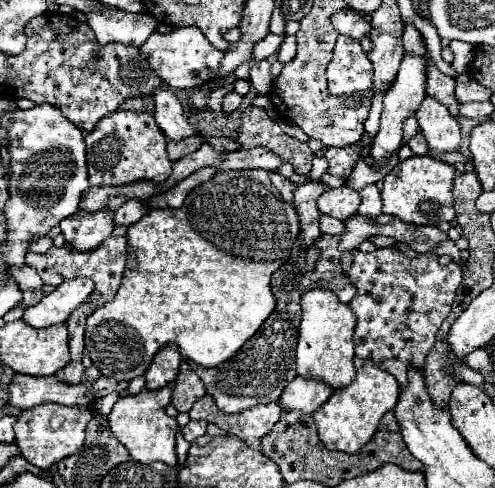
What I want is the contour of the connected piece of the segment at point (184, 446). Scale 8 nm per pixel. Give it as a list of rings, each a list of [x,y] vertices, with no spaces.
[[[178,431],[178,433],[176,433],[176,453],[178,453],[178,465],[180,465],[180,467],[186,465],[188,449],[190,449],[190,443],[188,443],[188,441],[182,437],[182,433]]]

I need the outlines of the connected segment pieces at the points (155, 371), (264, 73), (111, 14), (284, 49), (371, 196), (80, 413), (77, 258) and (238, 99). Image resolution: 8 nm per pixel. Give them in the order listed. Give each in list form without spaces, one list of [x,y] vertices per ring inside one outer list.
[[[172,343],[164,345],[164,347],[156,353],[150,369],[146,371],[146,387],[148,387],[148,389],[162,389],[162,387],[166,387],[168,383],[176,381],[180,361],[182,361],[182,357],[180,357],[178,347],[172,345]]]
[[[260,61],[250,69],[250,85],[258,97],[264,97],[270,93],[272,87],[272,73],[270,73],[270,61]]]
[[[104,7],[104,9],[92,9],[85,13],[87,24],[95,34],[96,40],[102,45],[118,41],[128,43],[132,47],[140,47],[146,43],[150,33],[158,27],[156,19],[146,13],[146,21],[132,21],[136,15],[116,9]]]
[[[286,35],[284,37],[284,43],[280,45],[280,51],[278,51],[278,59],[282,63],[288,63],[296,53],[296,37],[294,35]]]
[[[366,185],[362,191],[362,203],[358,207],[358,215],[364,215],[368,219],[376,219],[382,213],[382,197],[376,185]]]
[[[44,403],[40,407],[24,409],[18,415],[18,421],[14,423],[16,445],[20,447],[20,453],[28,463],[40,469],[50,469],[52,465],[60,463],[68,455],[74,455],[84,445],[86,425],[90,419],[92,419],[92,411],[76,405],[66,407],[58,403]]]
[[[110,235],[110,239],[106,239],[100,247],[96,247],[96,251],[72,251],[72,247],[64,243],[62,247],[50,247],[46,253],[28,253],[26,263],[38,271],[44,285],[58,285],[60,281],[64,281],[64,275],[92,279],[94,291],[90,294],[88,303],[99,308],[104,303],[110,303],[120,287],[120,279],[126,265],[126,247],[128,247],[126,237]]]
[[[230,91],[222,97],[222,109],[226,113],[234,113],[236,109],[240,109],[240,103],[242,103],[242,95],[238,95],[236,91]]]

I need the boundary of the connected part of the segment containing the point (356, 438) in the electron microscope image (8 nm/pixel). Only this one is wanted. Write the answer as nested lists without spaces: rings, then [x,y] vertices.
[[[354,357],[356,379],[342,391],[334,391],[332,397],[312,415],[320,441],[330,451],[344,451],[344,453],[358,453],[376,433],[378,423],[384,413],[392,411],[398,403],[398,383],[394,375],[382,371],[368,359]]]

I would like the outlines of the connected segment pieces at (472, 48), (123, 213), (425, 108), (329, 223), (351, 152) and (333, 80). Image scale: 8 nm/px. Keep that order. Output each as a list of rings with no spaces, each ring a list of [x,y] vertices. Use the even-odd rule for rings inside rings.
[[[450,41],[450,49],[454,53],[452,67],[456,69],[458,75],[466,73],[468,65],[472,63],[472,59],[476,55],[476,45],[468,45],[468,43],[462,43],[462,41]]]
[[[130,199],[128,203],[124,203],[124,205],[116,211],[114,223],[128,227],[128,225],[136,223],[140,217],[144,217],[148,211],[150,211],[150,207],[144,207],[144,201],[140,201],[140,199]]]
[[[426,97],[416,115],[432,157],[438,159],[444,153],[460,149],[460,125],[450,115],[448,107],[438,103],[434,97]]]
[[[328,215],[320,217],[320,231],[328,233],[328,235],[340,235],[344,231],[344,223],[338,219],[332,219]]]
[[[364,137],[360,139],[358,143],[354,143],[352,147],[326,147],[324,151],[324,159],[328,161],[328,173],[336,175],[336,177],[342,177],[342,179],[348,179],[354,165],[358,161],[364,161],[368,157],[364,157],[364,149],[368,149],[372,143],[370,137]]]
[[[342,35],[338,37],[326,77],[328,77],[328,91],[334,97],[352,97],[354,93],[372,87],[374,69],[370,59],[362,53],[360,41]]]

